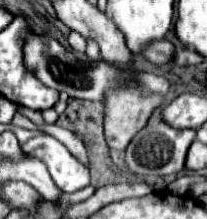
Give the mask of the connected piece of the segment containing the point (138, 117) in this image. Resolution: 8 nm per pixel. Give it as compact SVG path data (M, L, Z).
M119 88L105 100L105 138L109 148L125 150L131 138L147 124L151 112L163 104L163 96L143 98L137 88Z

